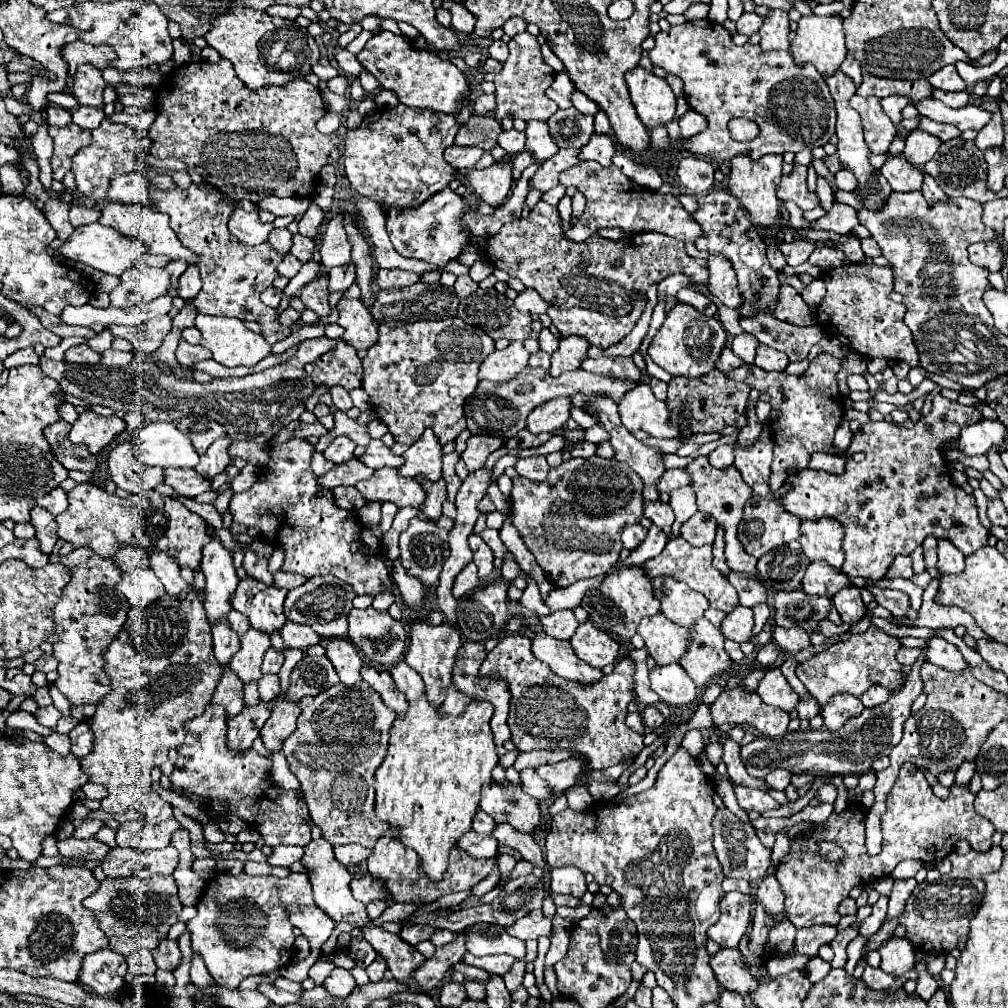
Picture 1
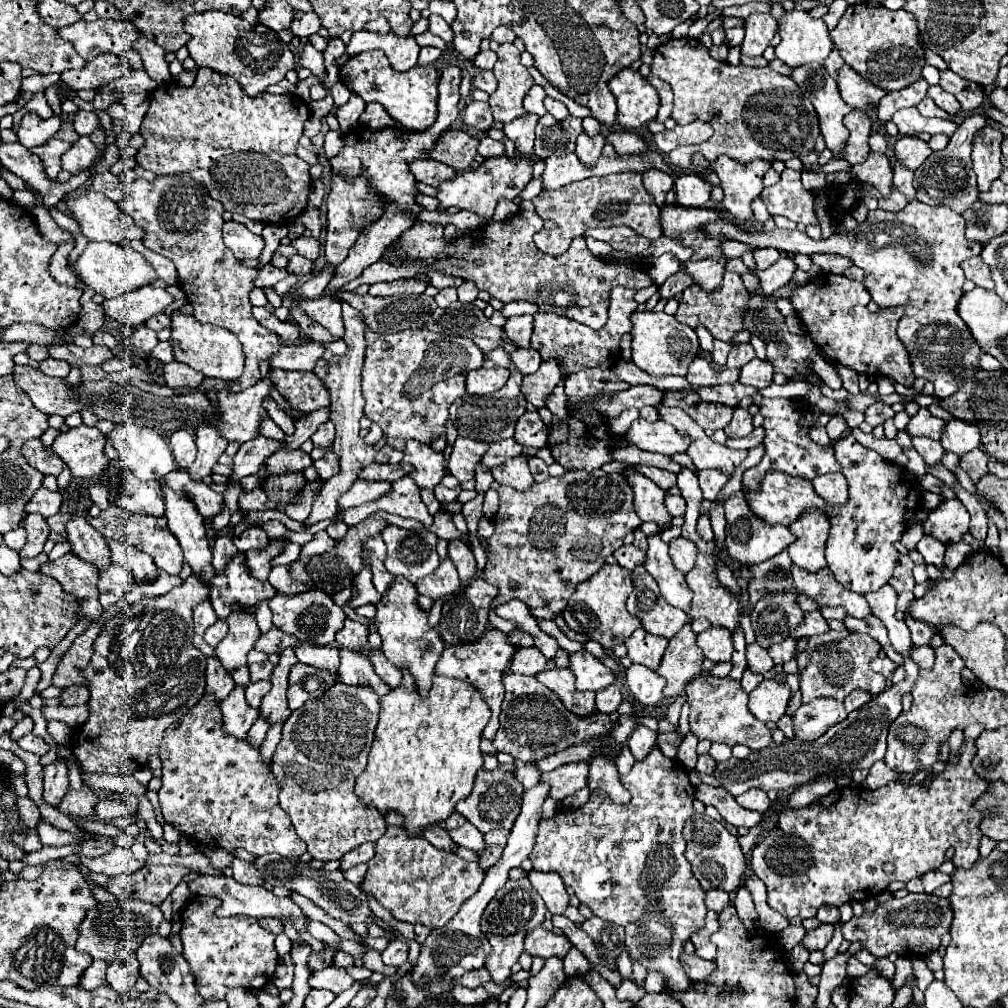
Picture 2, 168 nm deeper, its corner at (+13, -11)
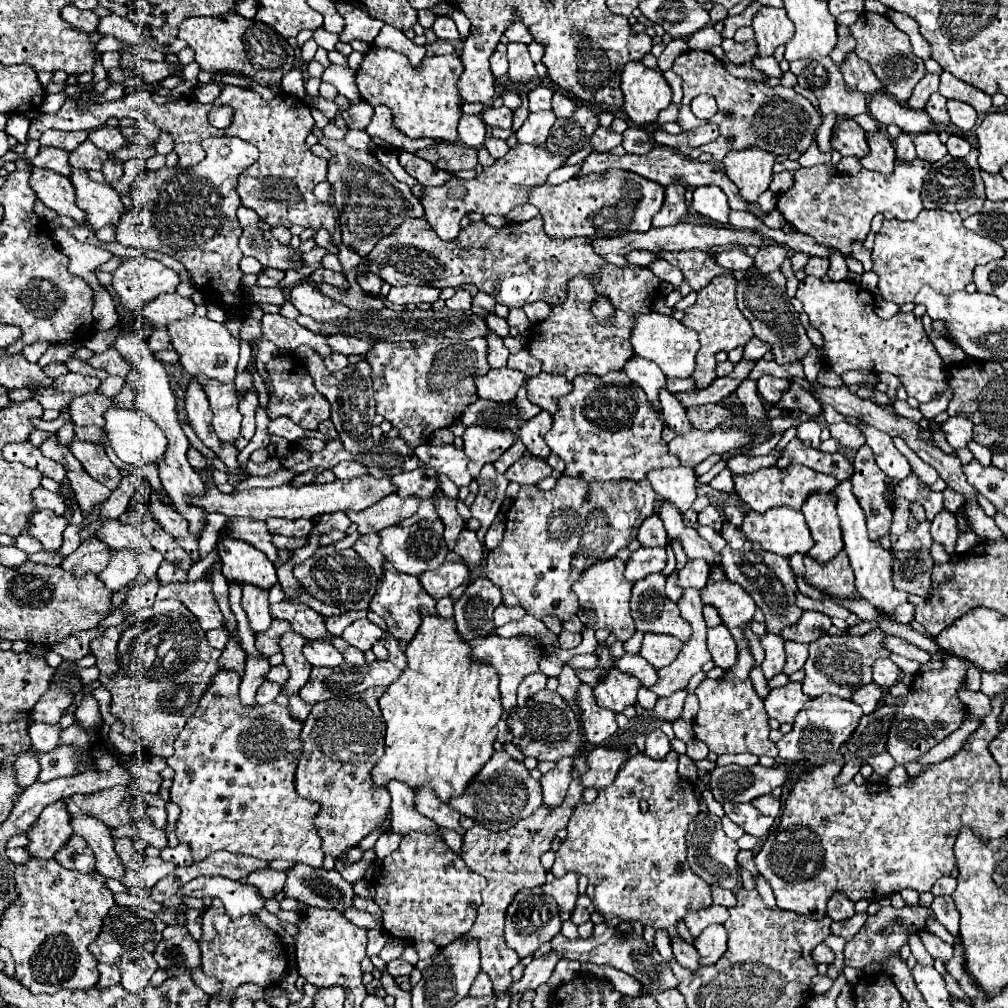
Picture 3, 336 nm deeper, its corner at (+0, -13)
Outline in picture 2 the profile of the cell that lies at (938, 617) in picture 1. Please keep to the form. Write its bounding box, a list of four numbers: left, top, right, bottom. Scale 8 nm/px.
[844,616,903,666]

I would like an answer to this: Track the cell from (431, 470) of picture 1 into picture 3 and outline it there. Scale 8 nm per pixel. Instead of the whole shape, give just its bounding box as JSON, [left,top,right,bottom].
[415,444,473,486]

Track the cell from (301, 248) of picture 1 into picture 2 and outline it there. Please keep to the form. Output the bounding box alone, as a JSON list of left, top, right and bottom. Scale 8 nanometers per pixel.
[286,254,314,276]

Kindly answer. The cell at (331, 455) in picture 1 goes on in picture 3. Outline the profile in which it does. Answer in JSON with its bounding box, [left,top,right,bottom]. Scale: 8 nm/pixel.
[333,462,367,478]

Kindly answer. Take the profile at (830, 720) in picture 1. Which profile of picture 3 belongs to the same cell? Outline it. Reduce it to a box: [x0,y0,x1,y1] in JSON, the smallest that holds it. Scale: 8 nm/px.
[775,694,863,766]

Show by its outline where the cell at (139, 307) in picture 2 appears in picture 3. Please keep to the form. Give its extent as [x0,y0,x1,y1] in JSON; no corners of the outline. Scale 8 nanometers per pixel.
[143,294,195,324]

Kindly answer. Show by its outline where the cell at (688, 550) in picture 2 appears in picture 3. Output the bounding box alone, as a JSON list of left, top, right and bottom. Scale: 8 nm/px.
[677,560,709,588]

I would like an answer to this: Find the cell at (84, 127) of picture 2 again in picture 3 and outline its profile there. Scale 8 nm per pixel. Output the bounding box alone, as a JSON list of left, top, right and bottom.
[89,126,129,154]

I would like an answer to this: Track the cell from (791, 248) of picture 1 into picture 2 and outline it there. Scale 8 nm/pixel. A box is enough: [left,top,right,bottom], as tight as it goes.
[754,248,782,270]

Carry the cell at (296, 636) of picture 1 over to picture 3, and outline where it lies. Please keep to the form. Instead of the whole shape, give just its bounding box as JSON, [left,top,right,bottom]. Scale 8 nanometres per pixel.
[255,620,291,656]

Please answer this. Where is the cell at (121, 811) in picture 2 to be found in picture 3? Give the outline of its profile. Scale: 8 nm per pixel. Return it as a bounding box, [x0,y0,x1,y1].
[147,808,167,828]

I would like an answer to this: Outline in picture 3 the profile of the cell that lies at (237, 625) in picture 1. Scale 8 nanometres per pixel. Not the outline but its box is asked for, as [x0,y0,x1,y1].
[207,628,229,650]

